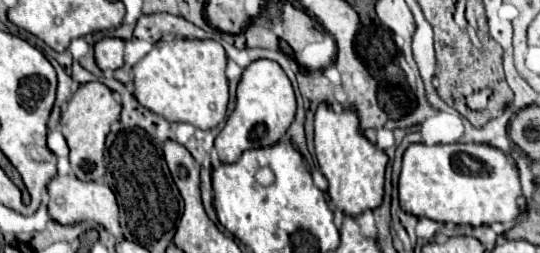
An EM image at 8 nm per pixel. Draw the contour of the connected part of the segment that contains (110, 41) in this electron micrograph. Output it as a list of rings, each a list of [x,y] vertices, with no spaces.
[[[100,38],[94,44],[96,64],[104,72],[120,68],[124,64],[124,46],[126,46],[126,42],[122,38]]]

